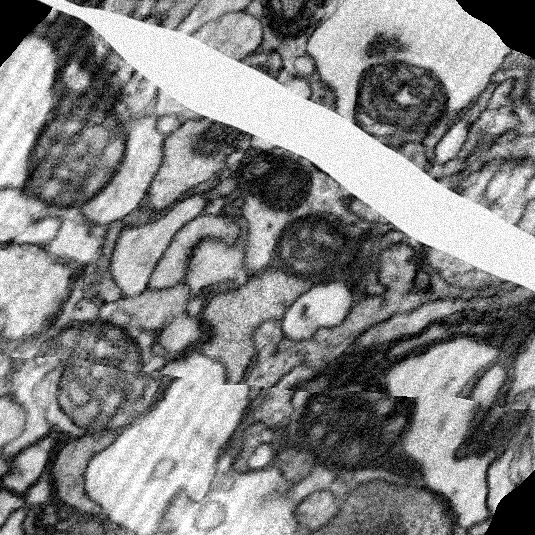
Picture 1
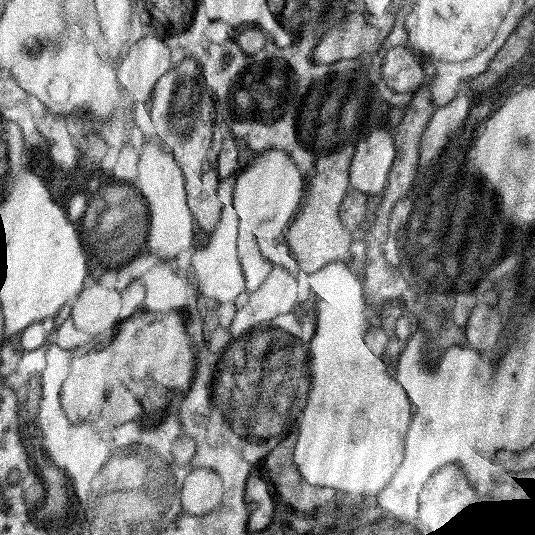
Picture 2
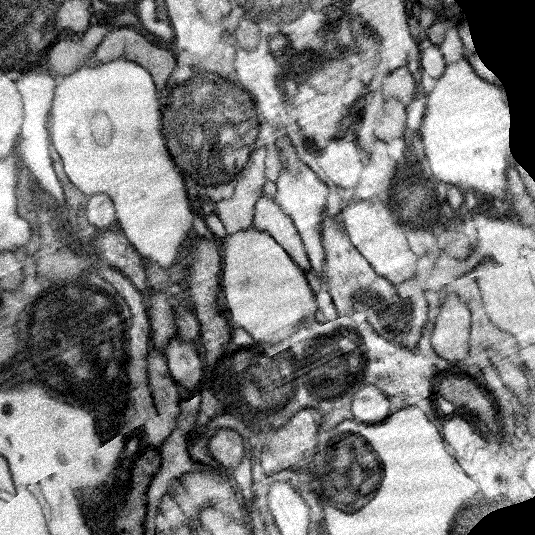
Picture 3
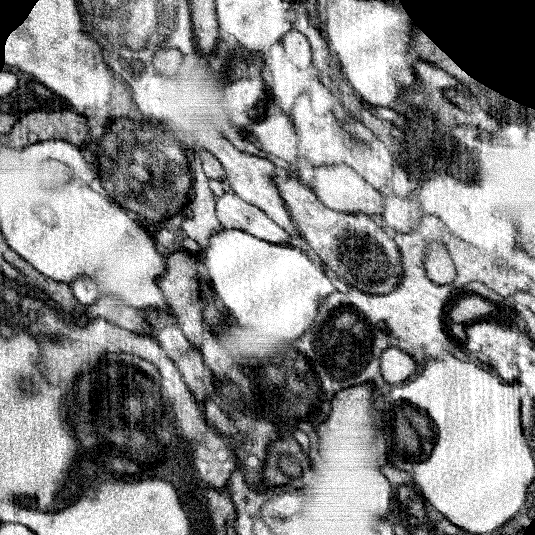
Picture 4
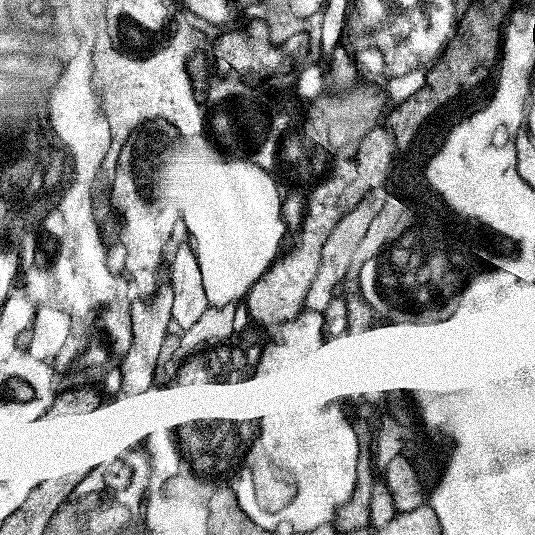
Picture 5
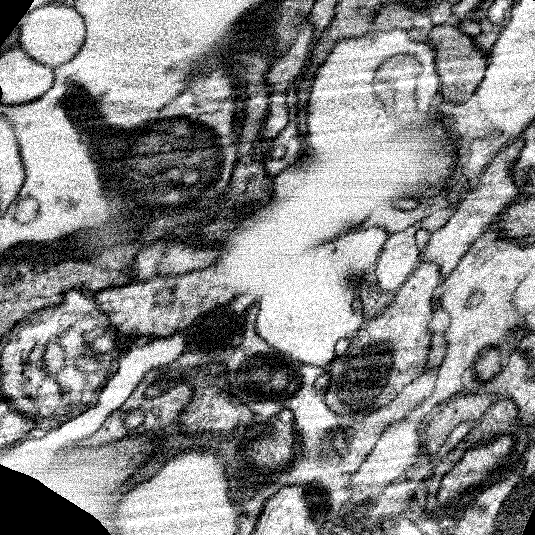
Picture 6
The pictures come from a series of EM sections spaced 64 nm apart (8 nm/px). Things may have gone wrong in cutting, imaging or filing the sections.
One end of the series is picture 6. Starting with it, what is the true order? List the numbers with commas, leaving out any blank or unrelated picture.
6, 5, 4, 3, 2, 1

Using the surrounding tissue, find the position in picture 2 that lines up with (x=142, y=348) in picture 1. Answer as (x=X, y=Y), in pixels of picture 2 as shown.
(x=287, y=330)

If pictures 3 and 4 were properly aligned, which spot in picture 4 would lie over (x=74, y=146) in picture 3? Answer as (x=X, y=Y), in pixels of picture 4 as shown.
(x=31, y=243)

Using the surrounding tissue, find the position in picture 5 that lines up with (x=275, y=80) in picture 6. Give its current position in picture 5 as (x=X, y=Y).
(x=388, y=434)

